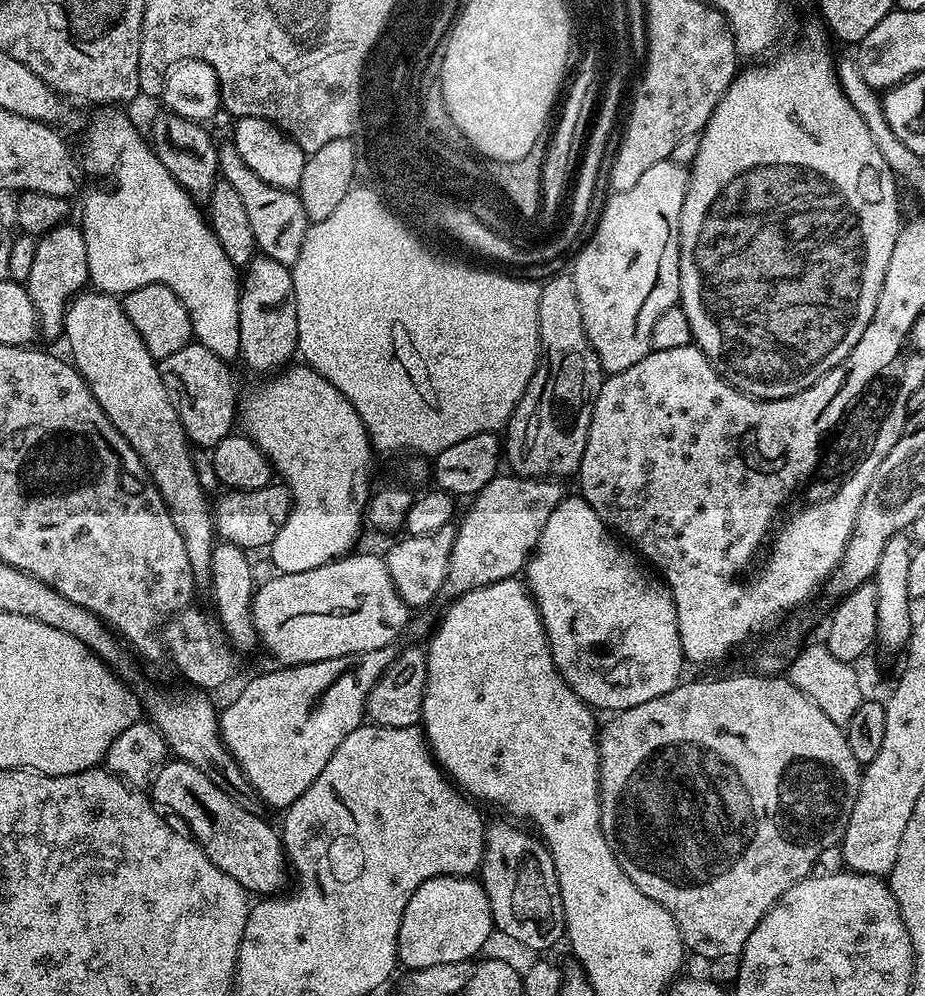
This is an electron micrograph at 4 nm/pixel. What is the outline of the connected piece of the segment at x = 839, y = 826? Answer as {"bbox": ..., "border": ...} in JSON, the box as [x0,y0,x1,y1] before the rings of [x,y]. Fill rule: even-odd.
{"bbox":[598,675,862,961],"border":[[[783,675],[724,676],[721,680],[692,680],[681,682],[674,690],[642,706],[615,713],[608,725],[598,732],[600,746],[600,829],[622,870],[646,894],[654,898],[658,906],[665,908],[674,918],[685,949],[705,961],[722,958],[725,954],[739,956],[746,946],[746,938],[762,922],[764,915],[794,886],[813,871],[816,859],[827,848],[835,849],[844,839],[854,802],[858,798],[862,765],[850,751],[848,739],[841,725],[830,722],[798,686],[791,684]]]}

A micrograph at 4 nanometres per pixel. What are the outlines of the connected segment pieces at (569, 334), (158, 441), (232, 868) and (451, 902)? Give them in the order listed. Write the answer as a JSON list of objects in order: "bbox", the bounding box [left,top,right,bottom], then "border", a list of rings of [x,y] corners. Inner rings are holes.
[{"bbox":[502,275,606,478],"border":[[[549,275],[540,284],[538,298],[538,322],[540,323],[540,362],[536,373],[530,378],[518,406],[508,419],[506,431],[502,436],[502,456],[517,476],[533,478],[575,477],[580,470],[582,454],[586,450],[586,438],[590,430],[590,418],[598,390],[602,390],[606,373],[600,367],[598,354],[586,338],[582,326],[582,310],[578,310],[578,294],[574,290],[571,275]]]},{"bbox":[62,290,218,589],"border":[[[85,290],[72,299],[64,315],[62,336],[68,339],[68,348],[72,351],[71,363],[80,371],[98,406],[102,406],[106,418],[114,422],[114,430],[118,430],[118,434],[122,434],[122,438],[134,446],[138,458],[142,458],[154,486],[158,486],[158,494],[162,494],[162,502],[170,514],[170,522],[174,522],[174,530],[178,530],[178,534],[182,534],[182,542],[186,542],[186,558],[190,558],[190,570],[196,579],[197,589],[207,589],[212,582],[212,550],[218,540],[216,525],[212,522],[210,496],[202,490],[202,482],[198,482],[190,441],[178,418],[178,410],[174,410],[174,402],[170,402],[170,394],[166,394],[166,386],[162,386],[159,363],[152,357],[150,350],[146,350],[146,344],[142,342],[138,330],[134,330],[130,318],[126,318],[123,303],[117,297],[107,296],[105,292]]]},{"bbox":[150,759,290,898],"border":[[[169,759],[163,763],[151,777],[150,796],[153,801],[161,809],[173,812],[179,823],[190,833],[193,840],[199,844],[200,849],[206,854],[206,858],[210,858],[210,862],[214,862],[214,866],[218,866],[218,870],[222,870],[226,874],[230,874],[230,878],[234,878],[234,882],[238,882],[249,894],[255,894],[260,898],[267,898],[273,894],[279,893],[284,883],[289,883],[290,868],[286,863],[284,855],[284,842],[279,831],[276,832],[267,824],[264,816],[256,816],[250,810],[246,810],[238,802],[234,802],[234,798],[230,798],[230,794],[226,794],[222,790],[218,790],[218,786],[214,786],[214,782],[210,782],[210,778],[206,778],[206,774],[202,774],[202,770],[198,770],[198,766],[190,766],[190,762]]]},{"bbox":[396,876,494,970],"border":[[[439,876],[422,882],[422,886],[414,890],[410,902],[406,902],[398,930],[396,955],[399,963],[408,970],[453,964],[479,957],[491,936],[494,936],[492,911],[479,879]]]}]

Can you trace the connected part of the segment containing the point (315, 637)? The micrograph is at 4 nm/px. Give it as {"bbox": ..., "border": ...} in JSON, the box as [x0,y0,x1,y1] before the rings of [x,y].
{"bbox":[252,552,410,666],"border":[[[360,552],[340,557],[338,560],[331,560],[322,566],[314,566],[314,570],[302,570],[301,572],[281,572],[272,574],[272,577],[264,585],[257,587],[252,593],[252,621],[256,627],[256,634],[261,645],[268,647],[270,655],[284,666],[293,664],[309,664],[310,662],[322,662],[326,658],[342,658],[351,652],[369,652],[379,648],[387,648],[395,645],[396,639],[407,629],[410,623],[410,609],[406,602],[398,594],[394,582],[390,578],[390,570],[386,570],[386,562],[383,555],[375,556],[372,552]]]}

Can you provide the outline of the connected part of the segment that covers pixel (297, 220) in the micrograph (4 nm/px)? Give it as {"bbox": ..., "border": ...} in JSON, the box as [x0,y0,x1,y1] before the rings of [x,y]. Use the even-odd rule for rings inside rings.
{"bbox":[218,142,310,265],"border":[[[230,142],[225,143],[218,152],[220,158],[219,175],[223,183],[234,186],[243,203],[250,221],[250,230],[254,230],[254,242],[263,255],[274,258],[274,262],[292,265],[298,262],[298,254],[302,250],[302,238],[306,238],[306,230],[310,221],[306,218],[306,210],[302,210],[302,202],[295,191],[270,186],[270,182],[262,182],[246,162],[242,162],[242,154]]]}

